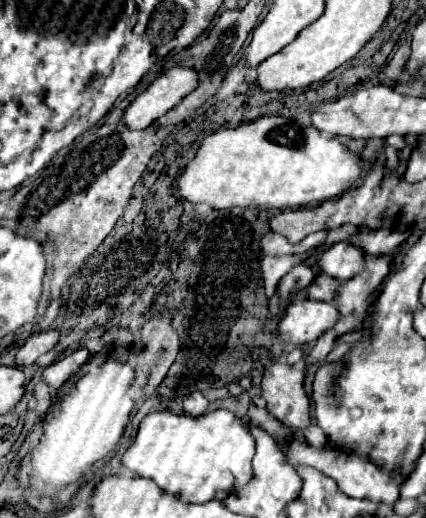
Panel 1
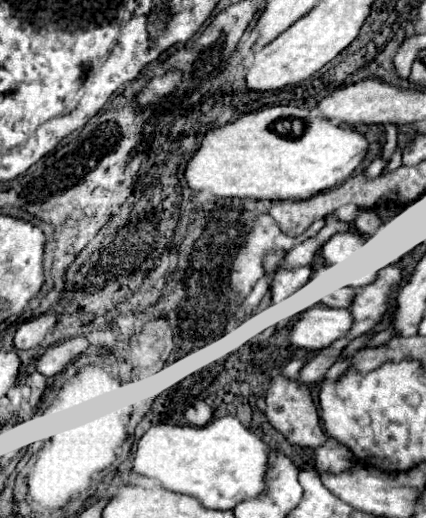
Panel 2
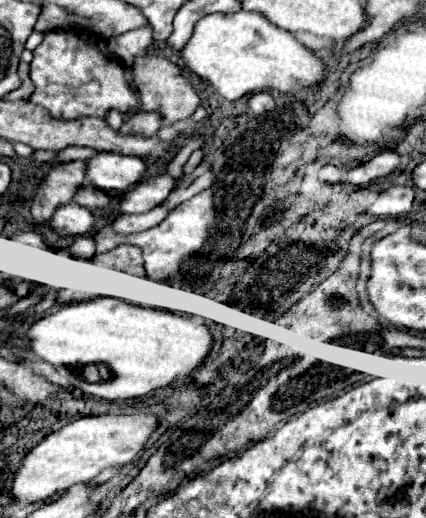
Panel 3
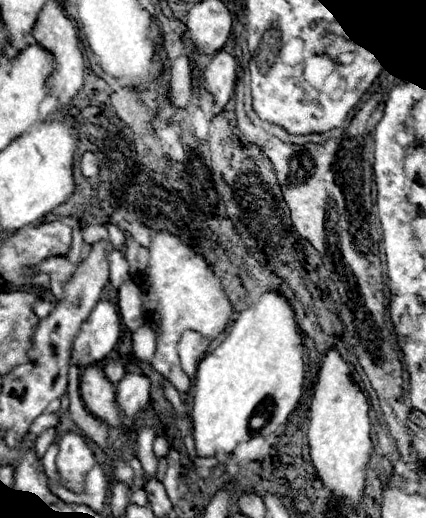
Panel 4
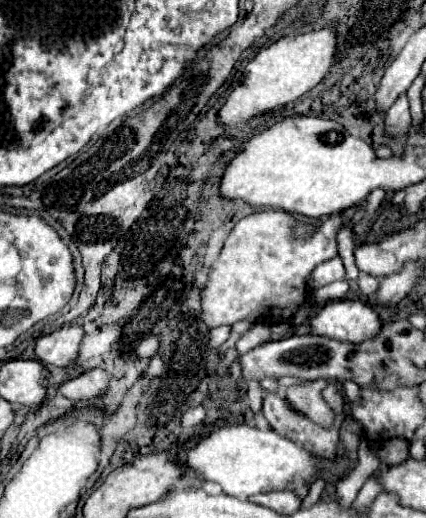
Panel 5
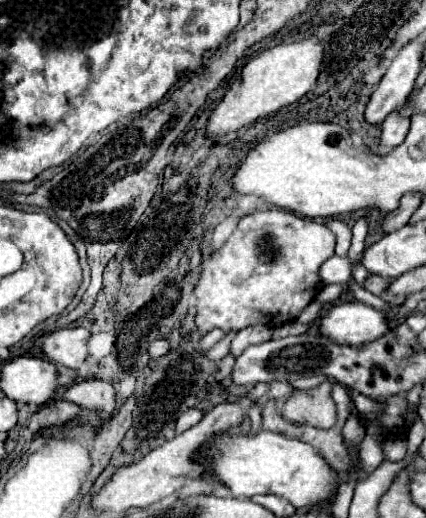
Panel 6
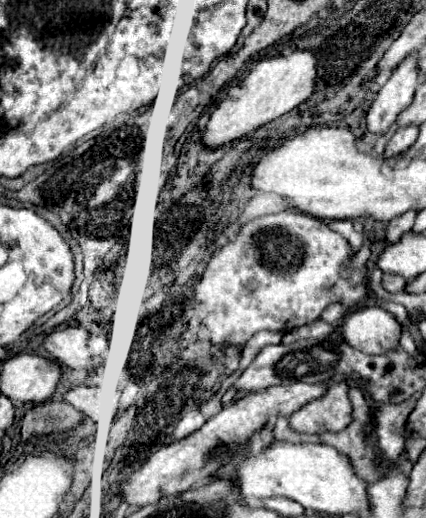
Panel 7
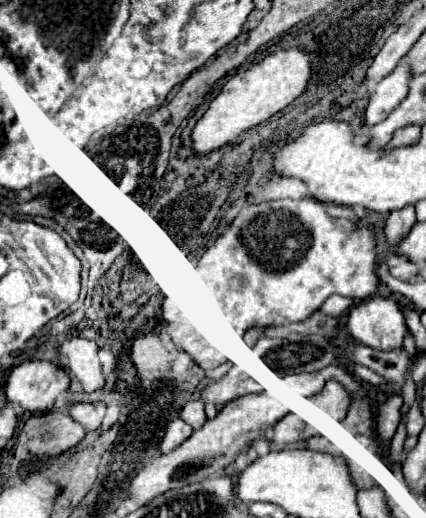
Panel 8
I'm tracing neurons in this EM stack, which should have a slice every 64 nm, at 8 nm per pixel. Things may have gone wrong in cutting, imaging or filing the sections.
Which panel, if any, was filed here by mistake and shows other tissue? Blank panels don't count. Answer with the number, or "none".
none

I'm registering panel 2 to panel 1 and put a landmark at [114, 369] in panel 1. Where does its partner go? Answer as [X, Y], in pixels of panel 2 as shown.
[109, 359]

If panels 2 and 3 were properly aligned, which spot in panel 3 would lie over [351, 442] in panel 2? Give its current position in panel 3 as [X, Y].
[116, 62]

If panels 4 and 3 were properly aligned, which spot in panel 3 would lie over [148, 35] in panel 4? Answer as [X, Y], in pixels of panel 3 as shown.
[403, 111]

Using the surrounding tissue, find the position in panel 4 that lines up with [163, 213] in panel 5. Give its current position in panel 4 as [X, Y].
[278, 240]

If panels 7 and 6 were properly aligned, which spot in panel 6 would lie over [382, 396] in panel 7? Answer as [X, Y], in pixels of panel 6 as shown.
[370, 394]

